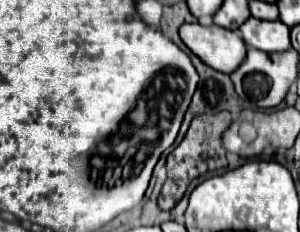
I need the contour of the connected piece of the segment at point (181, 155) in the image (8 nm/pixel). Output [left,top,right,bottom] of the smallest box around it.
[159,113,231,209]

